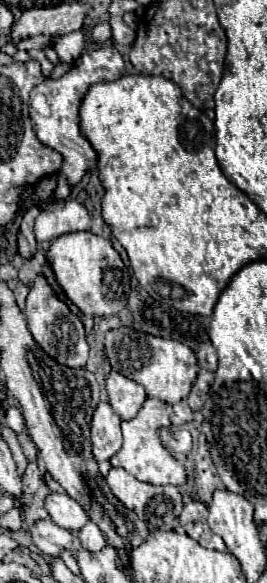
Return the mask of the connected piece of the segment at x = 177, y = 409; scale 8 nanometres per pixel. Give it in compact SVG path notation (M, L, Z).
M180 402L176 406L172 406L172 424L180 426L184 422L192 420L192 410L186 406L186 402Z

